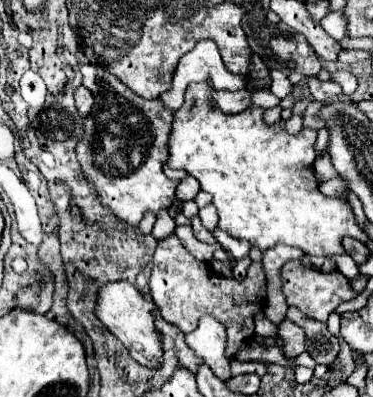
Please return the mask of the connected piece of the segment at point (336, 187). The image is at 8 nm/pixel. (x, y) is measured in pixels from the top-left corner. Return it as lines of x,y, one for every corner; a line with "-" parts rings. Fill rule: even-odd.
336,177
332,181
326,181
326,183
320,183
320,191
328,197
346,197
346,189
348,189
348,183
342,179
342,177

